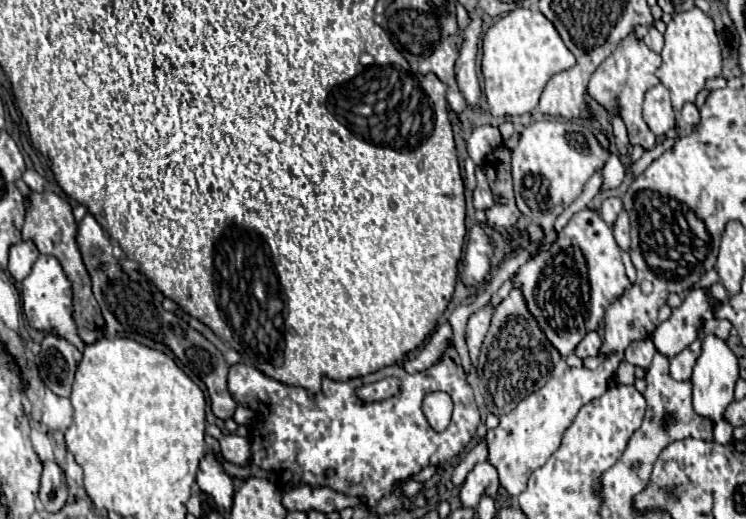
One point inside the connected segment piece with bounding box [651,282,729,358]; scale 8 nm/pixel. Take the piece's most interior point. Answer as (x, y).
(684, 326)

